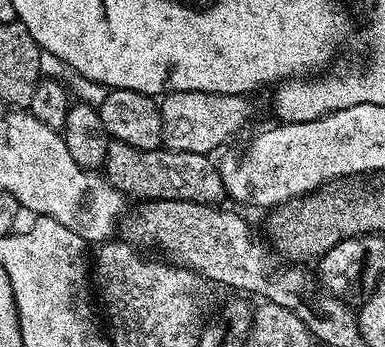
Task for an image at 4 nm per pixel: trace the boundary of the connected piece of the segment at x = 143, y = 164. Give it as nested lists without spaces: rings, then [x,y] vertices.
[[[111,140],[104,165],[105,179],[113,188],[127,197],[139,196],[142,202],[151,200],[179,200],[180,202],[196,202],[197,204],[217,205],[218,199],[226,196],[224,182],[218,173],[217,163],[207,154],[188,154],[177,152],[165,146],[156,150],[136,150],[136,146],[128,146],[119,140]]]

